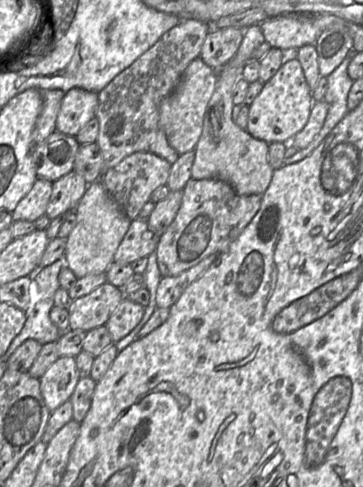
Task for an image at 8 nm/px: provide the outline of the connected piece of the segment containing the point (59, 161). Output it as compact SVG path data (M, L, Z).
M54 131L41 144L35 145L37 179L55 182L74 169L80 144L73 136Z

